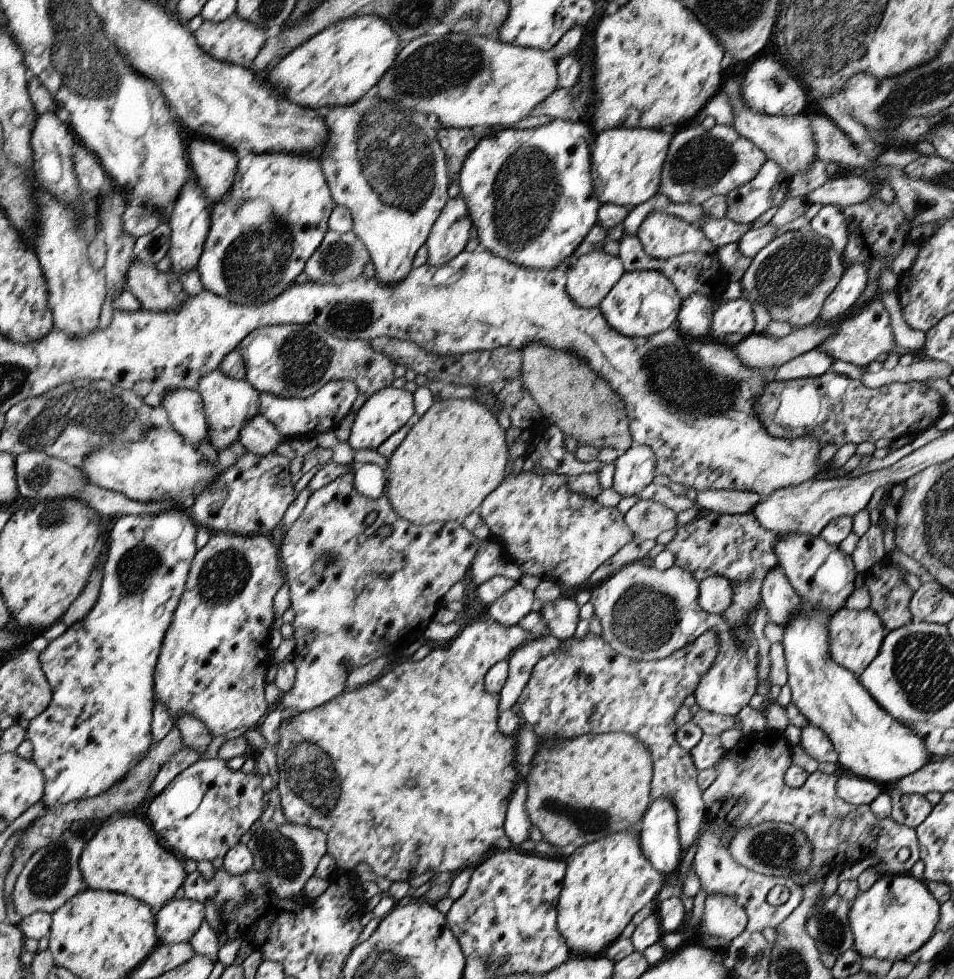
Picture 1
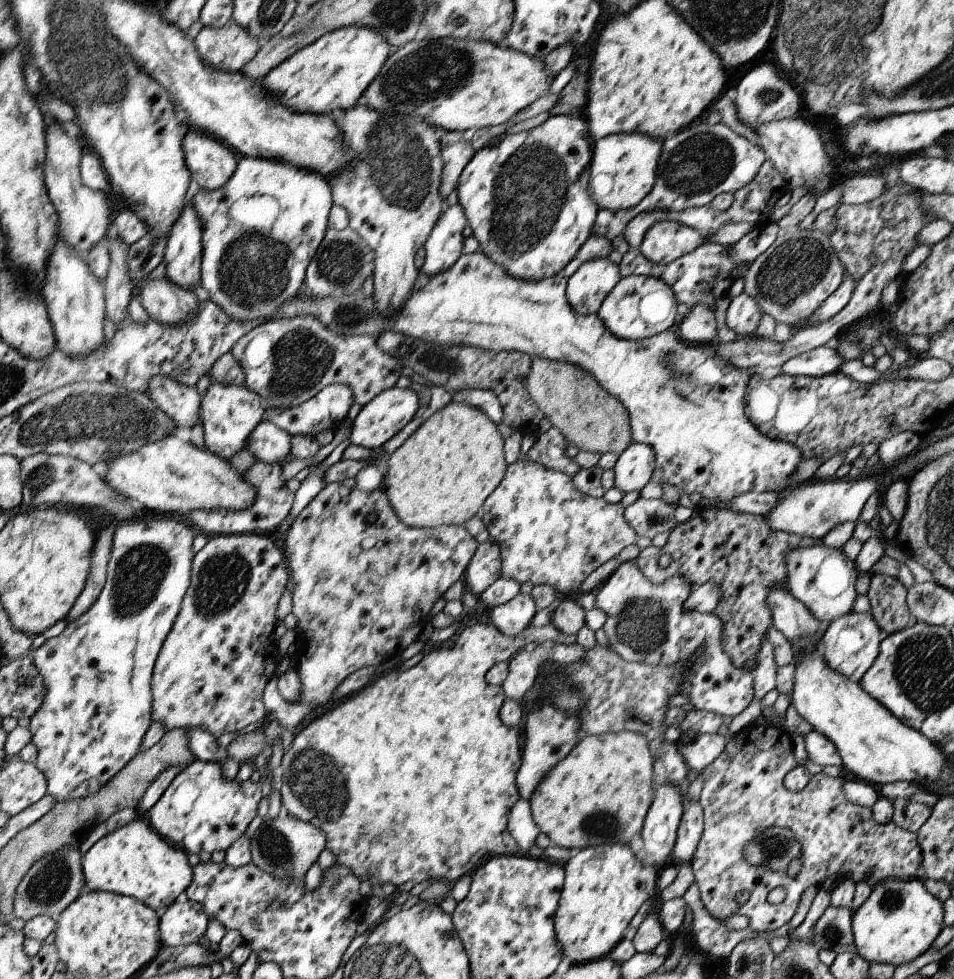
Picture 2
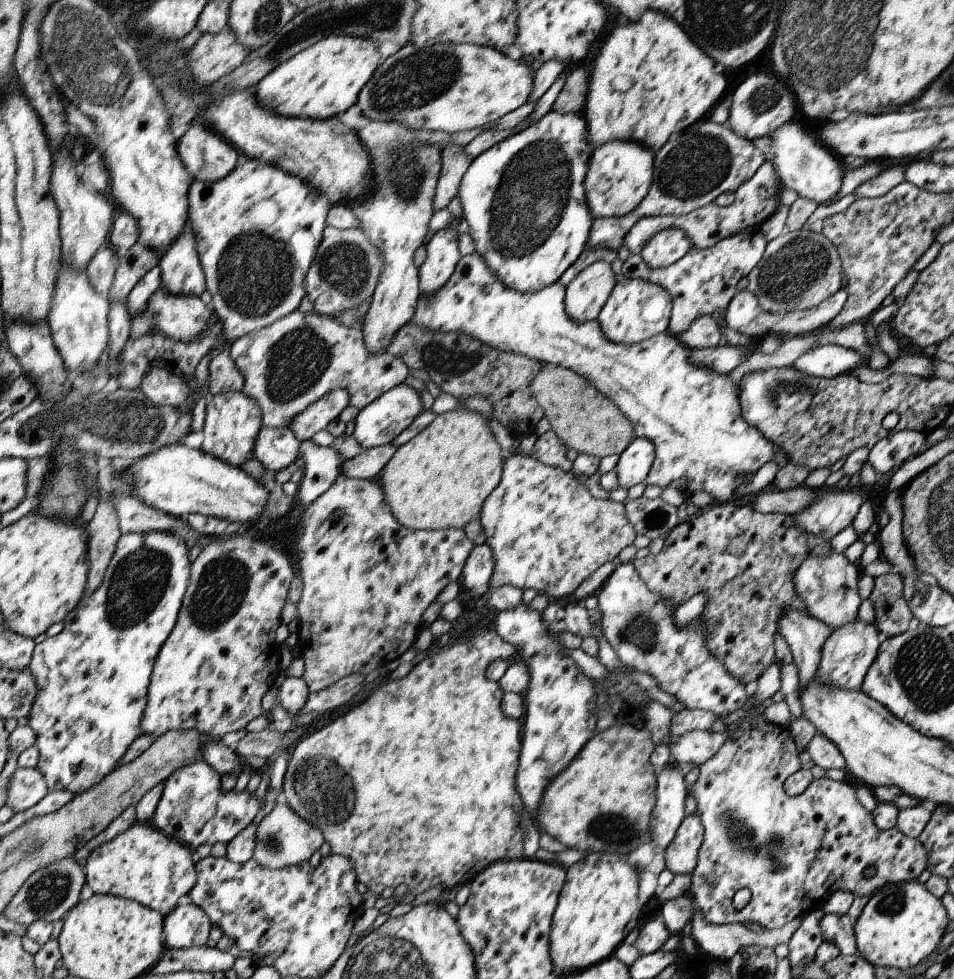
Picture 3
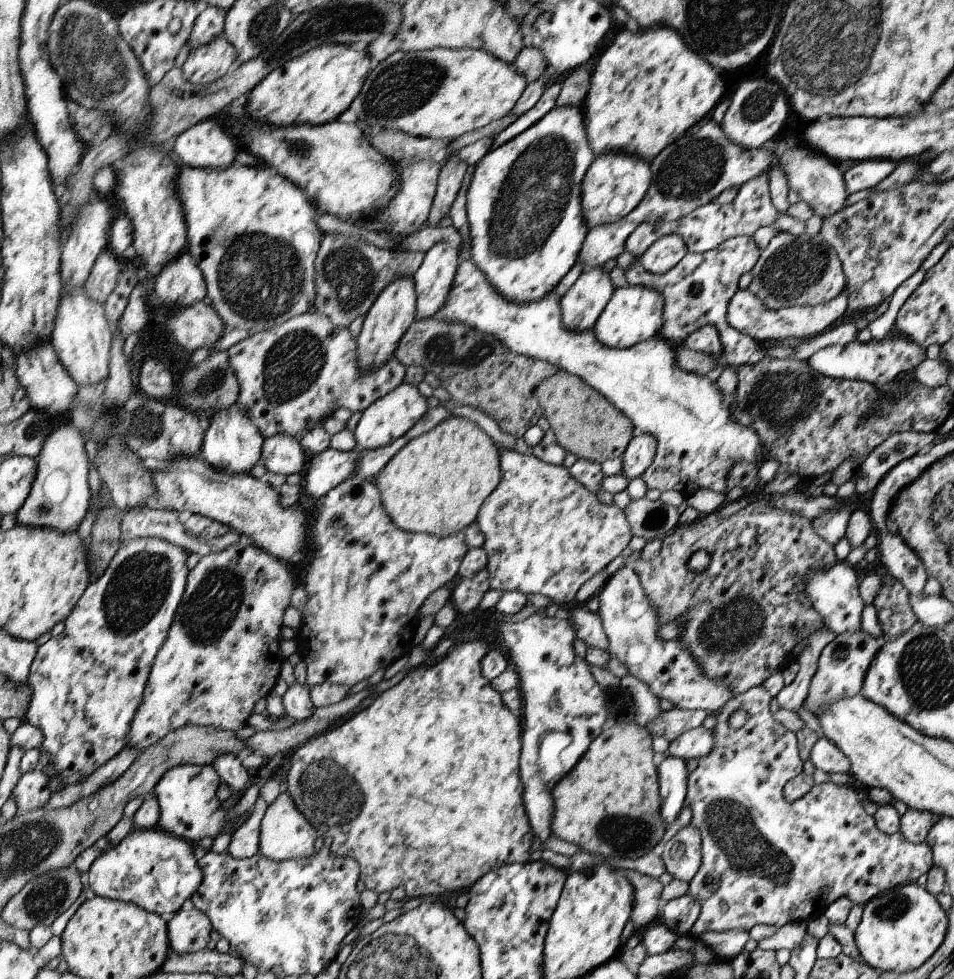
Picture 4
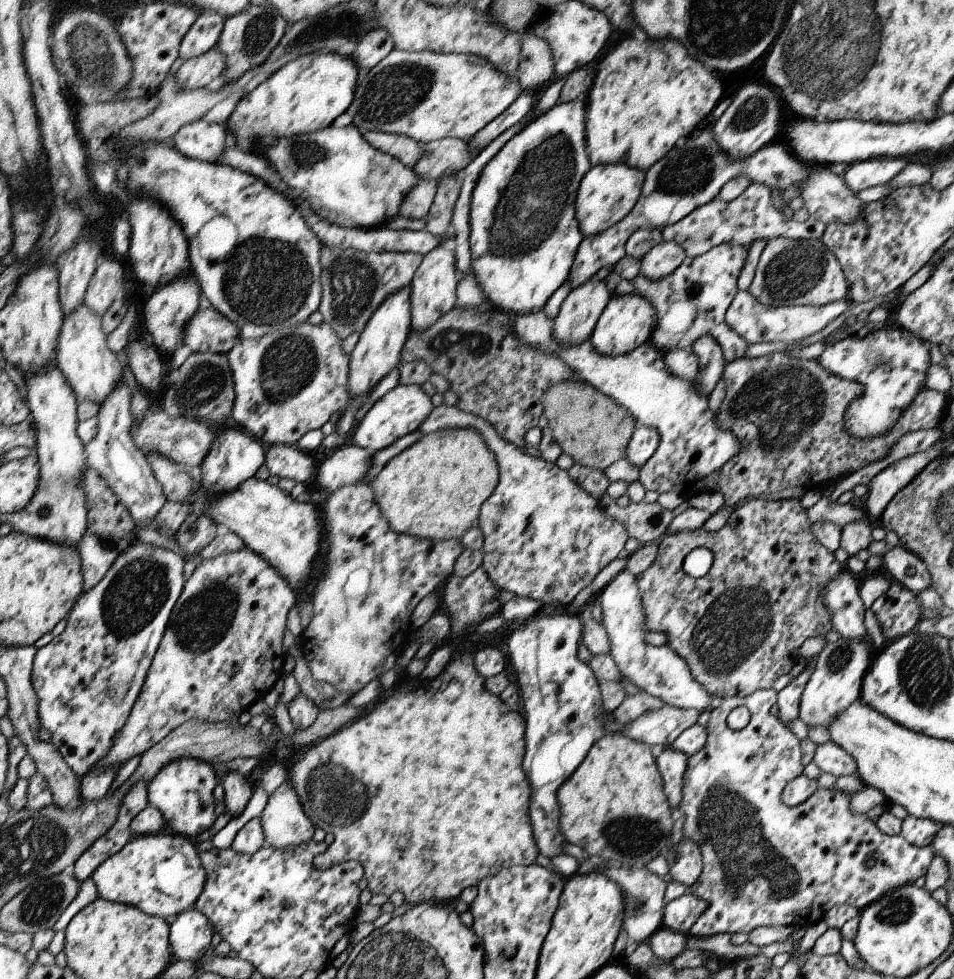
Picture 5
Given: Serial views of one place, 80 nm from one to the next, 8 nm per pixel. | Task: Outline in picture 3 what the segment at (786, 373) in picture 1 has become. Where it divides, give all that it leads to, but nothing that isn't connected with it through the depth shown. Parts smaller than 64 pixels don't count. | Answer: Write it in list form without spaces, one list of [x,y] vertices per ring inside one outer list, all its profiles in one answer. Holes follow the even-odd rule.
[[[822,345],[804,353],[790,367],[815,377],[835,377],[852,374],[859,367],[869,367],[869,360],[856,350],[840,345]]]

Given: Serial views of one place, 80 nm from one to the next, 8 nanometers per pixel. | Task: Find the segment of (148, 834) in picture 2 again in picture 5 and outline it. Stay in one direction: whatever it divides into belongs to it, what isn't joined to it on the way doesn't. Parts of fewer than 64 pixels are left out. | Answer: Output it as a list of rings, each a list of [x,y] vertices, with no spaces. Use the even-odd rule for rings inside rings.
[[[174,832],[134,836],[119,853],[100,864],[91,877],[94,879],[100,899],[132,905],[150,916],[161,916],[164,920],[174,920],[184,911],[194,908],[207,884],[207,871],[203,867],[202,858],[198,858],[196,848],[192,846],[189,838]]]

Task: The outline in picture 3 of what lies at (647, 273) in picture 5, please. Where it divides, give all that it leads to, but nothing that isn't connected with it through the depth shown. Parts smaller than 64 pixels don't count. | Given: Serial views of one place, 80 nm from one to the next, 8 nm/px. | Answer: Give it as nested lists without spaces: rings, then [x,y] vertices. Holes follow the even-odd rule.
[[[666,229],[651,238],[640,256],[651,269],[663,269],[678,263],[692,246],[690,237],[682,229]]]

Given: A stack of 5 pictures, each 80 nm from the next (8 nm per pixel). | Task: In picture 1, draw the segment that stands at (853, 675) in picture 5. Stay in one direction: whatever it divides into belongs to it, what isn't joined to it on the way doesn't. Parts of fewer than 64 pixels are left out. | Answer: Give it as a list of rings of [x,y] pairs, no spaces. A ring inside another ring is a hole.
[[[844,607],[835,612],[827,624],[829,628],[829,653],[832,660],[859,677],[872,660],[878,656],[882,641],[887,634],[880,617],[870,608],[855,611]]]

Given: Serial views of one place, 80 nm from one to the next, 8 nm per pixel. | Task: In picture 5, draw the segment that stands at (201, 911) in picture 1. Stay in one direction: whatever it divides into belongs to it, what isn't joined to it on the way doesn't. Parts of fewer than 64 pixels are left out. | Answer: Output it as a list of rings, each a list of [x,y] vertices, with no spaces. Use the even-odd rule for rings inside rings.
[[[196,908],[184,911],[171,926],[172,952],[176,961],[200,960],[209,950],[214,936],[212,920]]]

